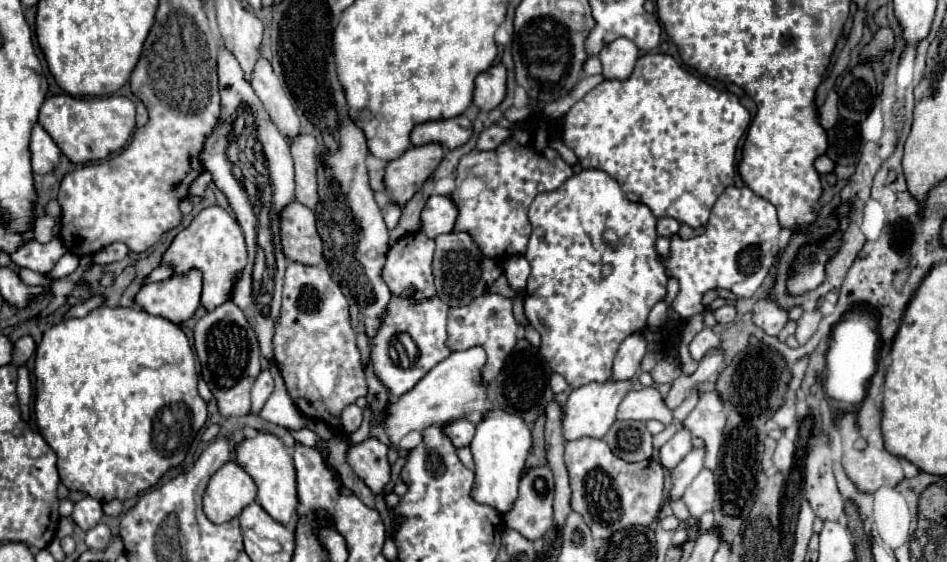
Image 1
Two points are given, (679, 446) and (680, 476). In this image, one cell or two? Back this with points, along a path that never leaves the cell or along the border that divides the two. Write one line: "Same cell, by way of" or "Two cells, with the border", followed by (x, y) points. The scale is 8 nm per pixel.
Two cells, with the border (668, 472), (673, 470), (694, 446)

